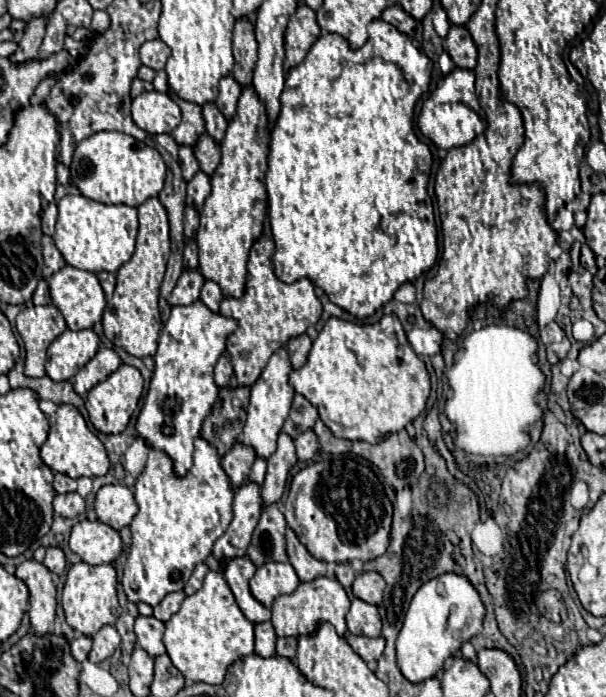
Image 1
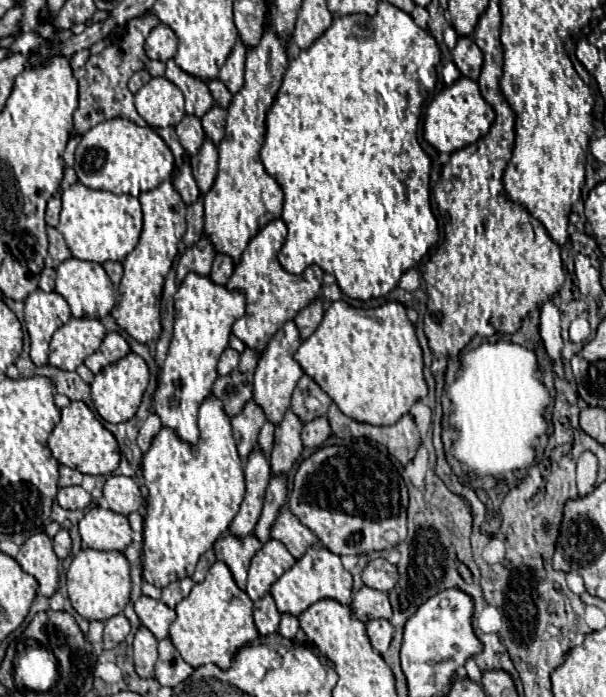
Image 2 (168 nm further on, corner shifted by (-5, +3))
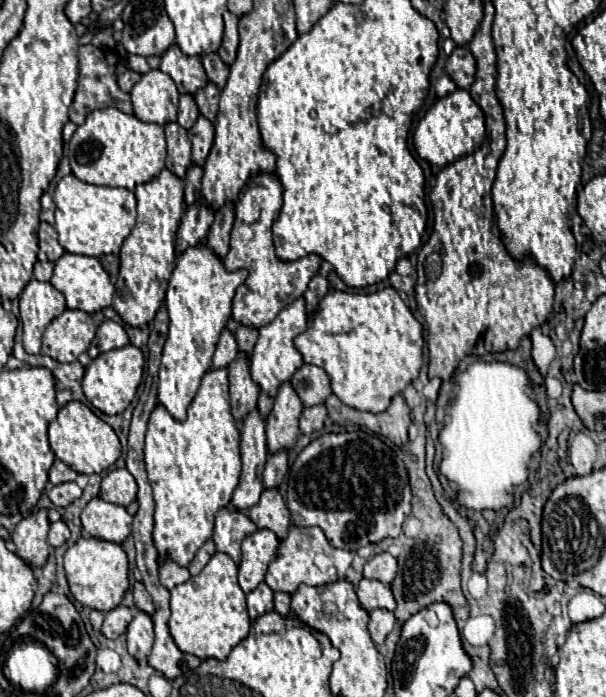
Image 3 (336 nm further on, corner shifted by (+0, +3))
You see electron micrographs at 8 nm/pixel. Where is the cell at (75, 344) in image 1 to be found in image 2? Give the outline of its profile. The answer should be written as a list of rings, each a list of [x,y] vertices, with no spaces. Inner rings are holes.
[[[70,319],[50,341],[50,365],[62,371],[76,371],[94,351],[98,351],[106,335],[98,319]]]

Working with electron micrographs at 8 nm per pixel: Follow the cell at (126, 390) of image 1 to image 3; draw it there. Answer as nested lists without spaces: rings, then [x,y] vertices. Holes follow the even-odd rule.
[[[131,343],[125,347],[119,347],[119,349],[111,349],[107,353],[99,353],[91,361],[91,365],[85,369],[85,377],[81,381],[85,397],[89,399],[89,403],[95,409],[99,409],[107,415],[123,413],[125,407],[133,401],[137,387],[143,379],[143,365],[145,365],[145,359],[143,359],[141,349],[137,349]]]

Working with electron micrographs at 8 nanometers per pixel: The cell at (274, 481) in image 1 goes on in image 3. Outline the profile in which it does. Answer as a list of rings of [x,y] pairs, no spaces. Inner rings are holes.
[[[283,383],[273,399],[273,409],[267,415],[267,447],[269,453],[291,449],[299,437],[299,415],[303,411],[291,383]]]

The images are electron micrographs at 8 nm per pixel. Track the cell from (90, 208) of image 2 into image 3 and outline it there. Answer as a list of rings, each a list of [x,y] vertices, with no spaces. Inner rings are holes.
[[[75,175],[63,177],[53,193],[57,205],[55,211],[55,229],[59,243],[65,251],[77,255],[117,255],[125,237],[135,227],[137,200],[133,191],[123,187],[105,187],[79,181]]]

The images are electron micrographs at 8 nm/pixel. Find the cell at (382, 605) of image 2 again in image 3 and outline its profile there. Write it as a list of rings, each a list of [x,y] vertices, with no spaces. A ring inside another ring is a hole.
[[[361,579],[361,583],[357,585],[357,597],[359,603],[365,611],[373,611],[377,607],[395,611],[395,599],[393,593],[387,585],[383,585],[381,581],[375,579]]]

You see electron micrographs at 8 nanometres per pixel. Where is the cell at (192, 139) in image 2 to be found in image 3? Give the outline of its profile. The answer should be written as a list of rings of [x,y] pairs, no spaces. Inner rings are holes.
[[[189,93],[179,95],[179,119],[177,119],[177,123],[181,123],[181,127],[191,129],[193,123],[197,121],[197,115],[199,115],[199,109],[197,109],[193,95],[189,95]]]

